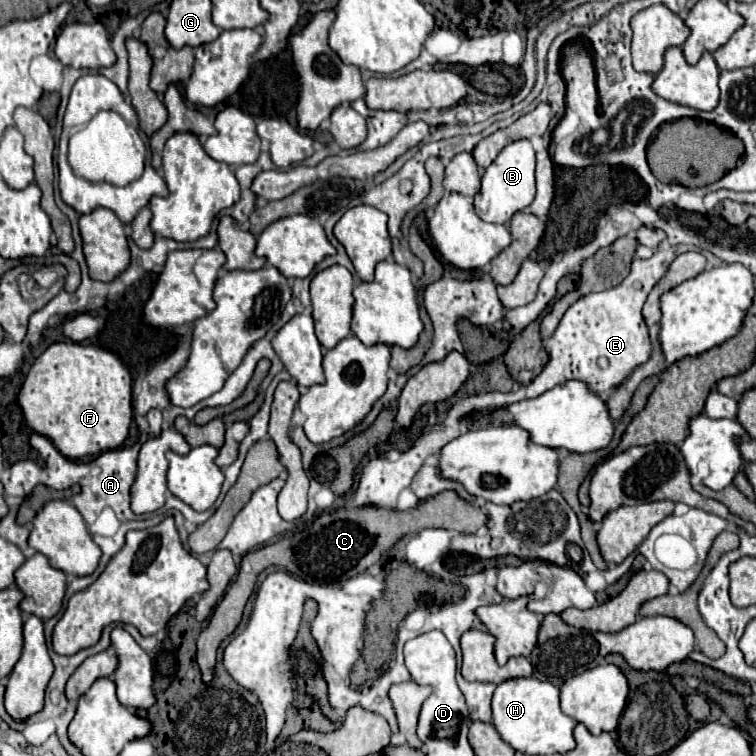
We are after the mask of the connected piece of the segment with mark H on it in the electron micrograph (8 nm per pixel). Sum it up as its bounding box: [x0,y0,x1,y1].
[491,675,577,754]

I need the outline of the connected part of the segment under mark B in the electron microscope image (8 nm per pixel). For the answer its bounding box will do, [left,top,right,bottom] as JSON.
[475,140,535,224]

